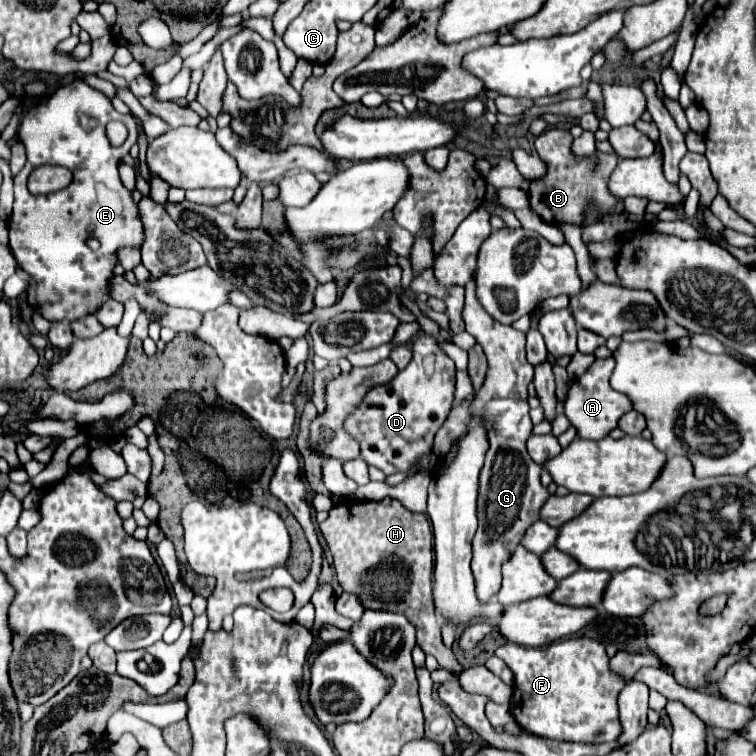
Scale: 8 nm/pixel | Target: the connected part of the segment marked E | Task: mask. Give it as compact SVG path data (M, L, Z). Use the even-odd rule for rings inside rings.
M72 81L52 93L46 103L40 103L32 107L26 115L22 115L18 137L26 147L28 159L24 169L14 177L14 211L8 221L10 249L18 267L32 277L32 283L28 285L28 305L52 323L64 319L76 321L84 315L98 311L110 299L110 281L114 277L114 267L118 265L118 251L124 247L140 247L144 243L144 225L140 221L138 203L134 203L132 193L122 185L118 171L122 157L128 155L132 145L138 141L136 123L130 115L120 115L104 93L92 89L82 81ZM110 121L122 121L128 129L128 137L120 147L110 145L106 137L106 125ZM40 165L68 167L72 171L72 183L56 193L32 195L26 187L28 177ZM88 237L98 237L98 241L102 243L98 251L86 247ZM104 287L106 297L98 295L98 289Z

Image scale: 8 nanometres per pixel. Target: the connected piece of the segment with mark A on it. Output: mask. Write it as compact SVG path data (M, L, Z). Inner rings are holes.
M596 359L592 367L578 379L572 381L568 399L564 403L564 413L576 427L576 433L580 439L604 439L612 429L616 429L618 419L632 409L630 399L626 395L620 395L618 391L612 391L608 379L614 369L614 359Z

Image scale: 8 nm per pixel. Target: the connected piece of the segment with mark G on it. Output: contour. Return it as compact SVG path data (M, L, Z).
M474 277L466 283L466 301L462 319L466 323L466 331L478 339L478 345L484 349L488 357L488 371L482 387L474 395L470 403L472 415L488 417L484 409L498 407L498 415L492 423L486 423L488 431L488 451L486 461L480 471L480 487L478 487L478 531L472 541L472 573L476 583L476 595L480 603L488 603L498 591L502 583L502 563L510 559L514 549L520 545L522 535L530 525L540 519L540 509L550 497L548 487L540 483L542 467L536 465L528 451L526 441L532 433L532 421L528 415L528 385L534 377L534 367L526 361L526 339L524 333L506 327L494 321L480 301L476 299L476 281Z

